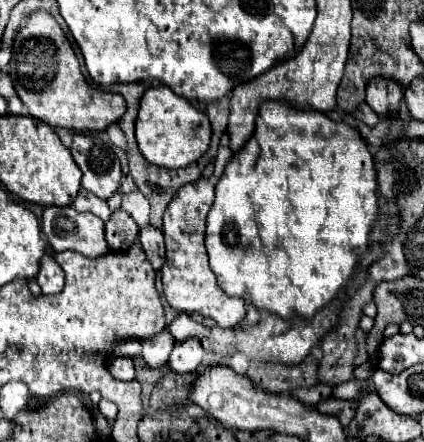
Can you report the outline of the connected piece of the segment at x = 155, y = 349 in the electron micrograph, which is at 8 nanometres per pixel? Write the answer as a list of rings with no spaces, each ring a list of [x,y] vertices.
[[[162,331],[158,335],[152,335],[150,339],[140,339],[140,343],[142,343],[144,361],[152,369],[156,369],[156,367],[166,365],[168,357],[170,357],[170,351],[174,347],[174,337],[168,331]]]

